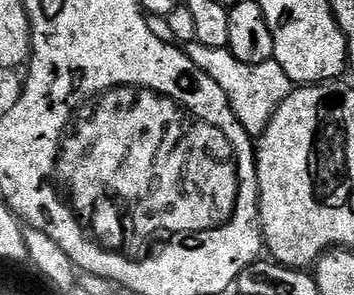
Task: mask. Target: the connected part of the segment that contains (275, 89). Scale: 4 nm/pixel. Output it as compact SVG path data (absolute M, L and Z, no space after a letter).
M197 41L185 48L188 58L207 76L211 76L228 98L236 118L243 124L252 138L258 138L266 130L271 116L277 111L279 104L290 94L293 83L275 60L265 61L261 65L247 65L235 60L234 54L228 50L211 49Z

